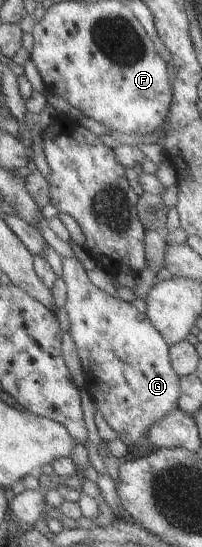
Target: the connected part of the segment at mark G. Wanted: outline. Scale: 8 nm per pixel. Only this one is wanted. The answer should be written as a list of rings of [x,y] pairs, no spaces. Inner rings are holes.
[[[80,255],[62,257],[63,279],[67,285],[65,310],[69,316],[69,336],[75,344],[75,352],[84,372],[84,387],[97,404],[109,426],[117,433],[118,439],[128,447],[133,447],[145,437],[151,424],[167,416],[167,412],[177,408],[181,394],[180,377],[171,367],[169,346],[163,336],[153,328],[148,316],[139,312],[131,303],[124,302],[94,286],[85,268],[81,265]]]

